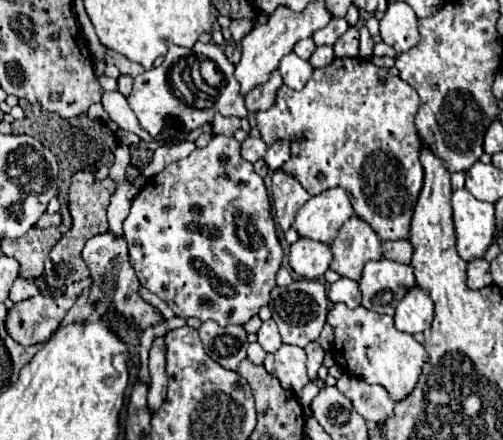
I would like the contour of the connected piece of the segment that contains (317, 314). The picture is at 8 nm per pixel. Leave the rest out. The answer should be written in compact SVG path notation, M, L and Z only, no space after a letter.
M297 280L285 288L275 286L271 290L269 310L273 314L273 320L279 326L283 344L295 344L295 346L305 348L309 342L317 340L317 336L327 320L327 308L329 308L329 304L327 304L325 286L317 280Z

